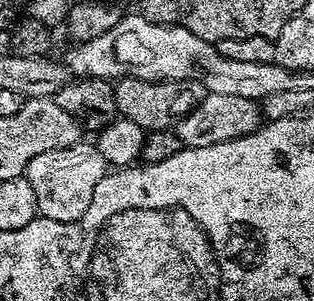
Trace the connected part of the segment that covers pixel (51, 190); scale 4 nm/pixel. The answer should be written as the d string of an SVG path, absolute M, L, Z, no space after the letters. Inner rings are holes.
M80 141L65 149L49 149L49 153L33 157L25 174L29 185L33 185L33 193L37 193L39 215L49 221L72 223L81 218L85 209L89 209L93 189L97 189L99 182L109 174L109 168L94 142Z

